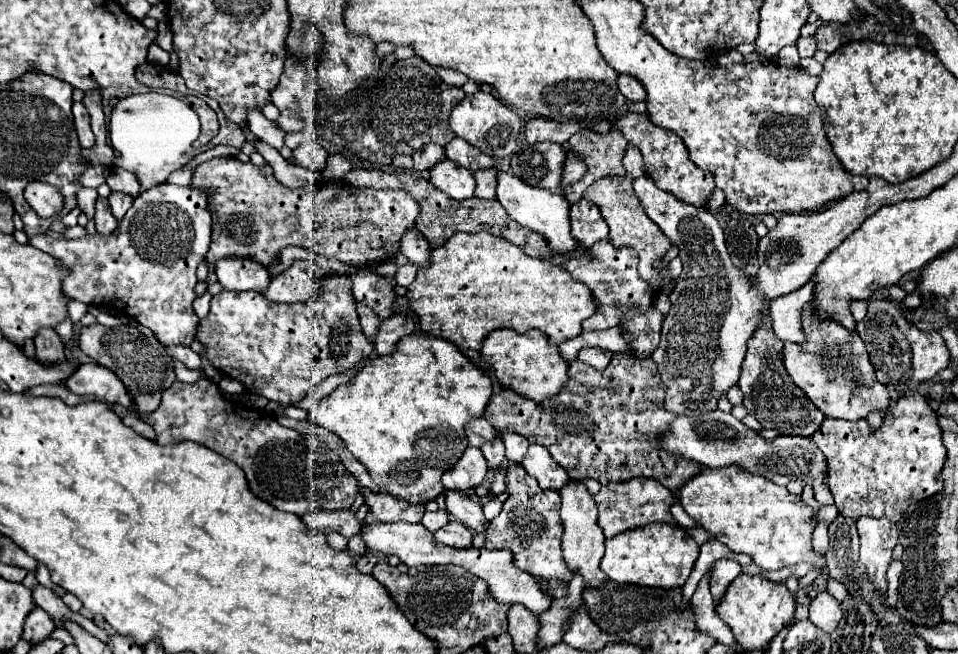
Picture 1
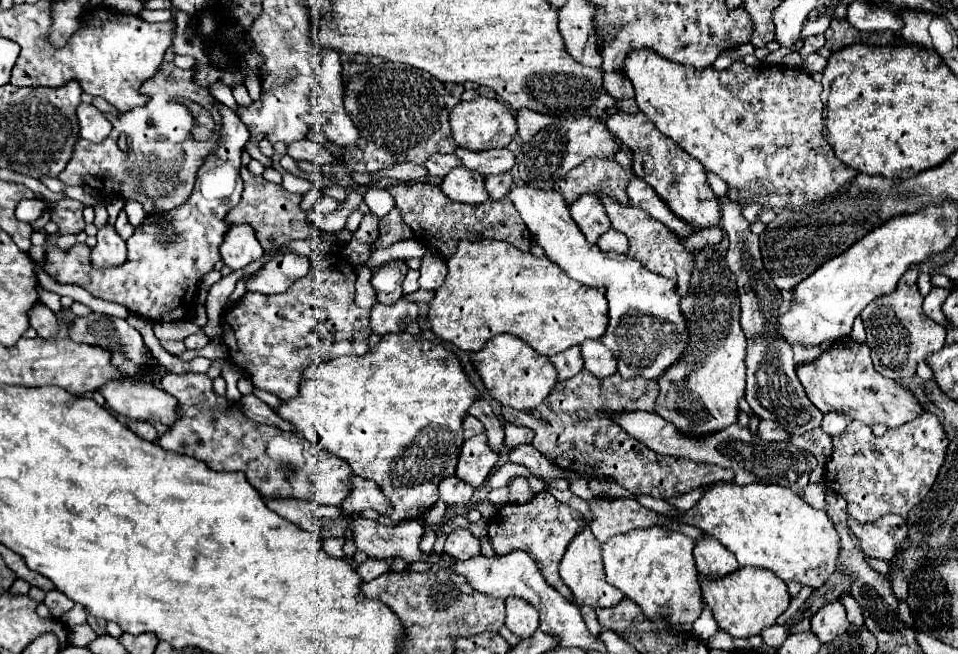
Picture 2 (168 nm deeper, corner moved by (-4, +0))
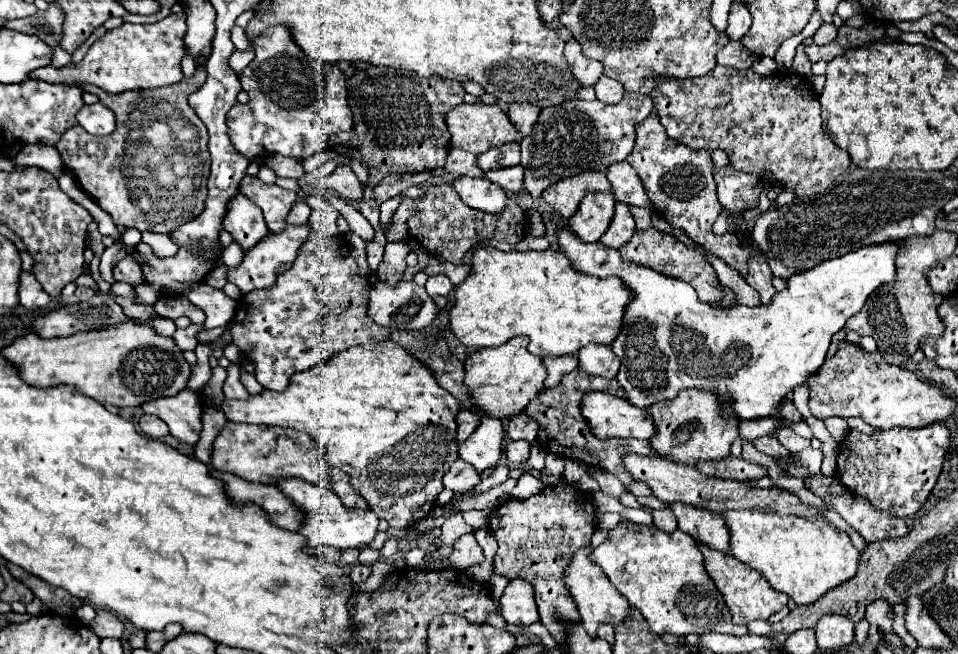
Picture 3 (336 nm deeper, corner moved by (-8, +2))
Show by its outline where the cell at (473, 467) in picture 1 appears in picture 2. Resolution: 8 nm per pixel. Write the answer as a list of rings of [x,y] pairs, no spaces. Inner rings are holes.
[[[478,434],[462,444],[462,452],[456,466],[456,478],[478,488],[486,482],[496,462],[498,462],[498,454],[494,454],[486,446],[486,436]]]

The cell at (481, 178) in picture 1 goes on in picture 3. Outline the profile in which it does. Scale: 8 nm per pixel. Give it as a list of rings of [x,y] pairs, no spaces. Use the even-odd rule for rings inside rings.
[[[510,166],[510,168],[502,168],[502,170],[494,170],[488,172],[486,178],[490,182],[494,182],[496,186],[504,188],[506,192],[514,192],[514,194],[522,194],[524,192],[524,182],[522,182],[522,168],[520,166]]]

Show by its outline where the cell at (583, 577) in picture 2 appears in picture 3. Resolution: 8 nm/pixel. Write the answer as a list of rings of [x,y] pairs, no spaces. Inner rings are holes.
[[[590,546],[586,548],[580,548],[578,552],[574,552],[572,556],[572,562],[568,564],[566,568],[566,586],[570,590],[570,596],[574,598],[576,606],[578,606],[578,612],[580,612],[580,618],[582,618],[582,626],[584,630],[590,634],[590,636],[596,636],[596,630],[598,630],[598,624],[622,624],[628,616],[630,616],[630,604],[626,598],[622,598],[616,588],[610,584],[608,576],[602,574],[602,570],[588,558],[590,554]]]

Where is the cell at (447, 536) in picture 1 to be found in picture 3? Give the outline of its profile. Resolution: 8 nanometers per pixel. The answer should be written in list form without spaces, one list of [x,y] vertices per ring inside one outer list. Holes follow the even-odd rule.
[[[464,534],[454,542],[454,550],[450,554],[452,568],[466,570],[466,568],[482,564],[482,562],[484,562],[484,554],[482,554],[482,548],[478,546],[474,534]]]

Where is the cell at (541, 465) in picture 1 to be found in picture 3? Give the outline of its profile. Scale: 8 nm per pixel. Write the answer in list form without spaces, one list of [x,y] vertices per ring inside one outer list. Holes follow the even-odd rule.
[[[510,440],[504,446],[504,454],[506,454],[506,460],[510,466],[522,466],[522,464],[526,464],[526,460],[530,456],[530,444],[524,440],[518,440],[518,442]]]

